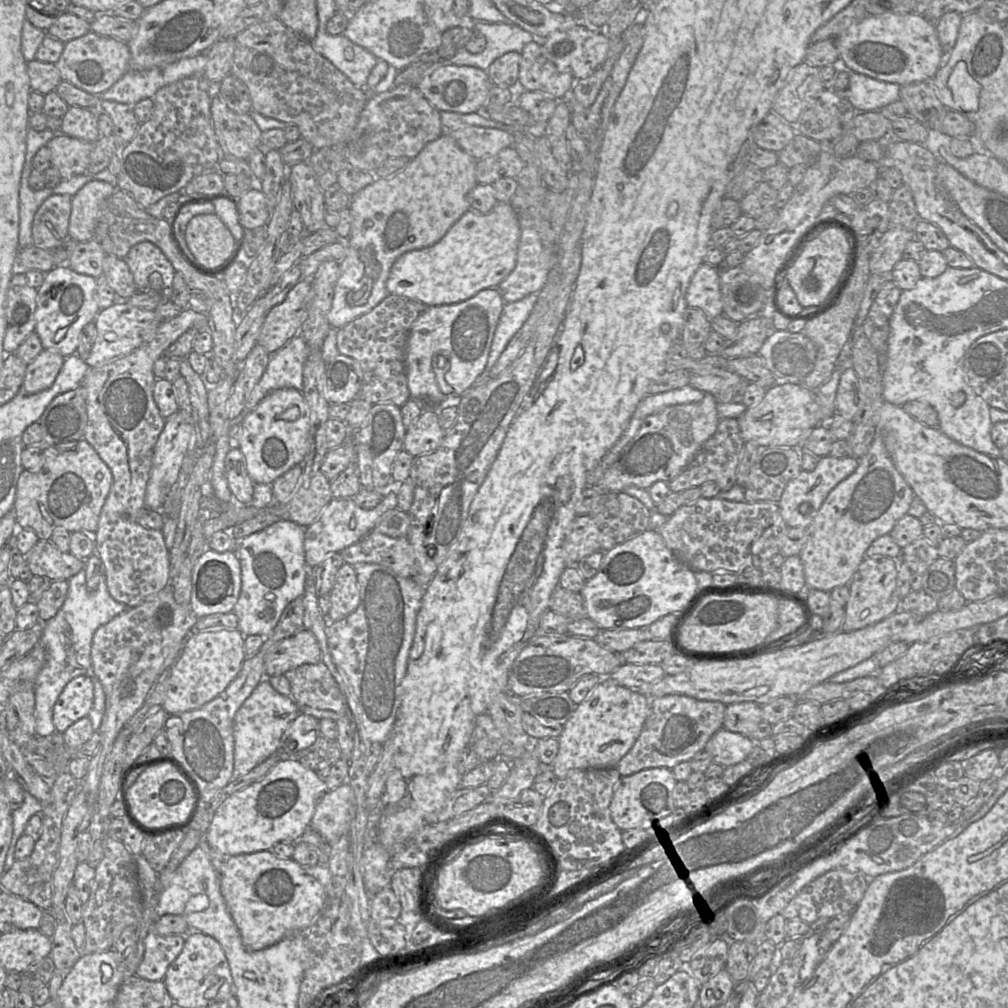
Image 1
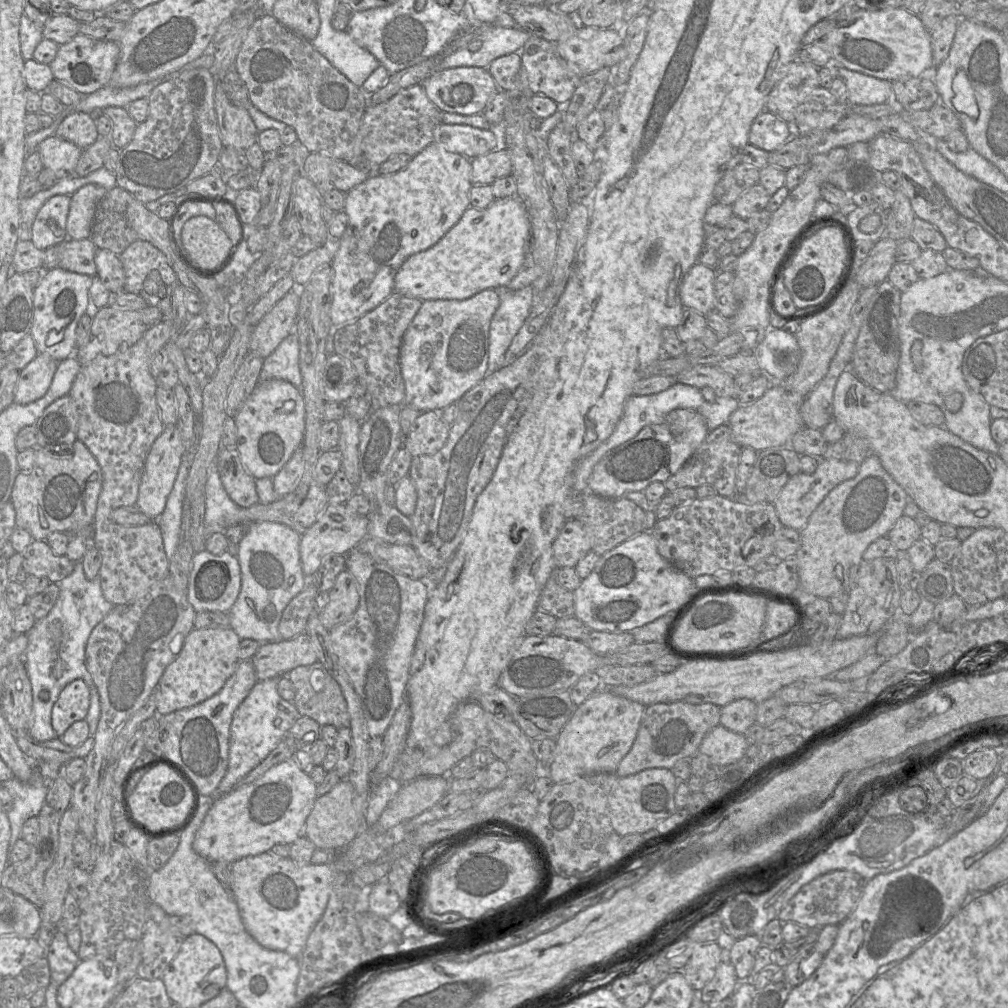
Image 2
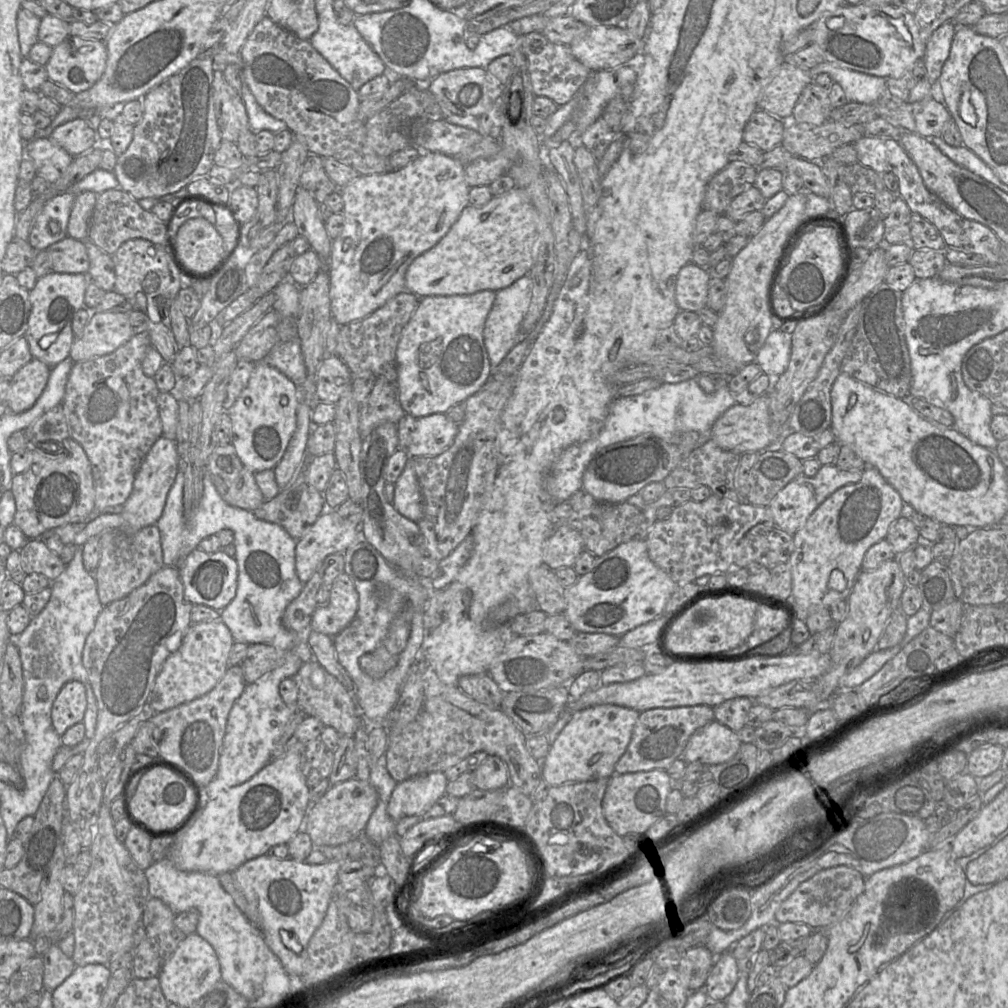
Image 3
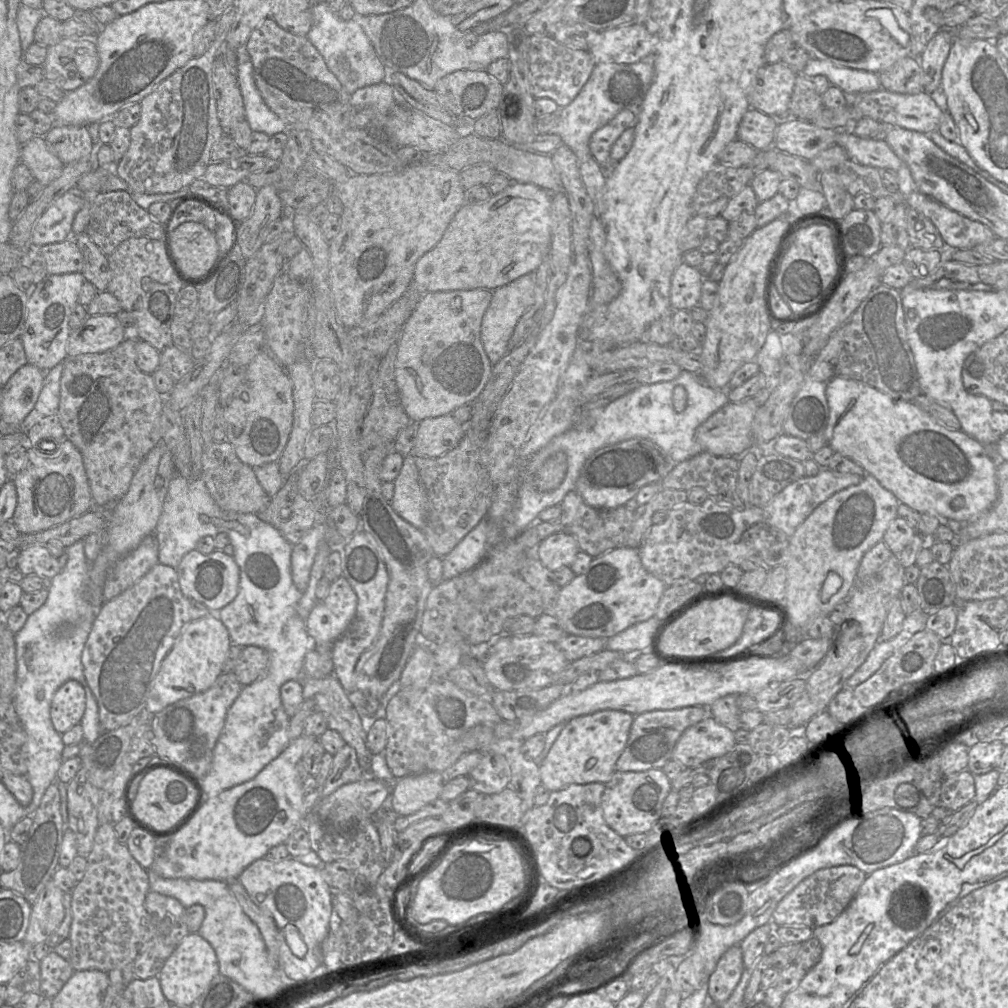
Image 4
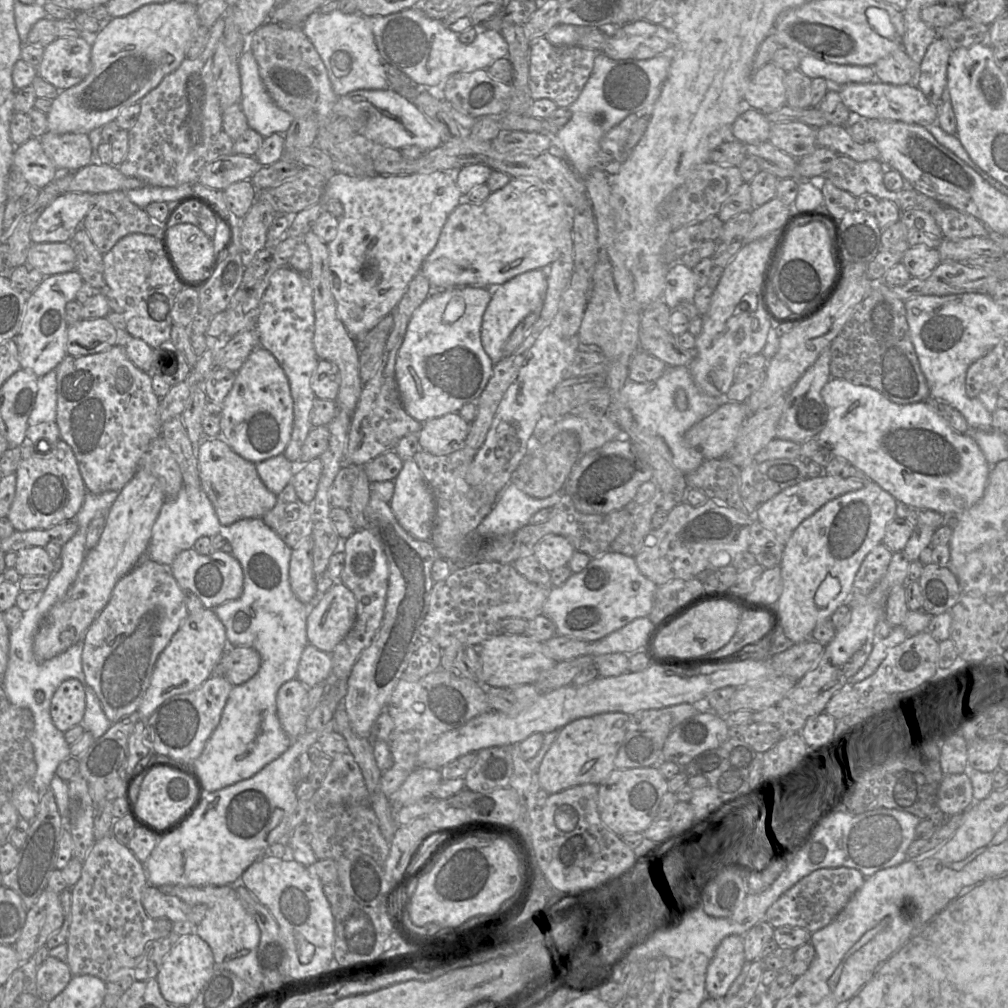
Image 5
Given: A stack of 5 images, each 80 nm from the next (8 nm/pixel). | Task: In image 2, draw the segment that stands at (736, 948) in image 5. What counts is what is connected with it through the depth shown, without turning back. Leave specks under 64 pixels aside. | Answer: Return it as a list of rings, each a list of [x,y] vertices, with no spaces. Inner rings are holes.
[[[723,960],[716,968],[712,980],[701,990],[701,999],[707,1006],[716,1005],[730,997],[738,985],[734,966],[729,960]]]

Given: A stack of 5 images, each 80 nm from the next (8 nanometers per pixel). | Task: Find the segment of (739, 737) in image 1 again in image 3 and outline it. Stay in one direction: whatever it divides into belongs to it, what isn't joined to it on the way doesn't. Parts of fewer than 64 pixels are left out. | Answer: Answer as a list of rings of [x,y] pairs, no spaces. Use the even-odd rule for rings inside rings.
[[[713,720],[692,734],[682,758],[687,763],[721,764],[736,755],[741,743],[737,732]]]

